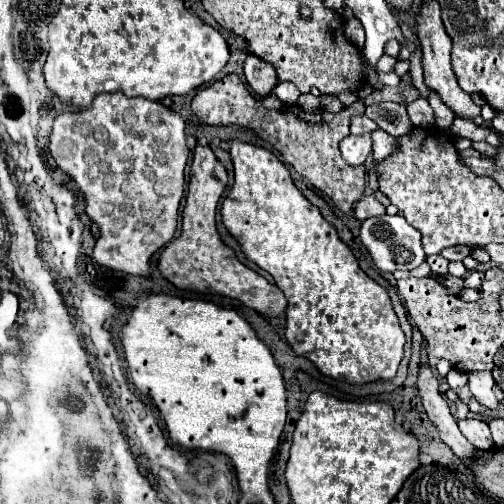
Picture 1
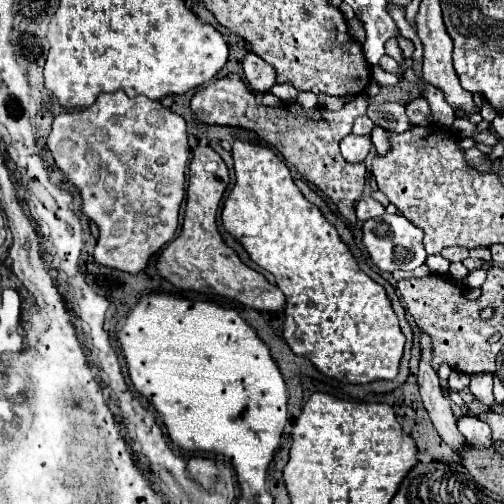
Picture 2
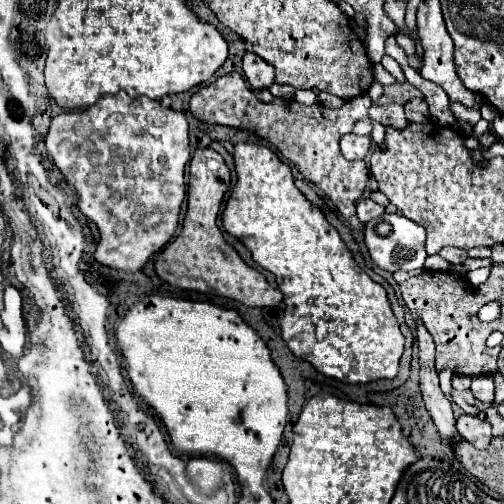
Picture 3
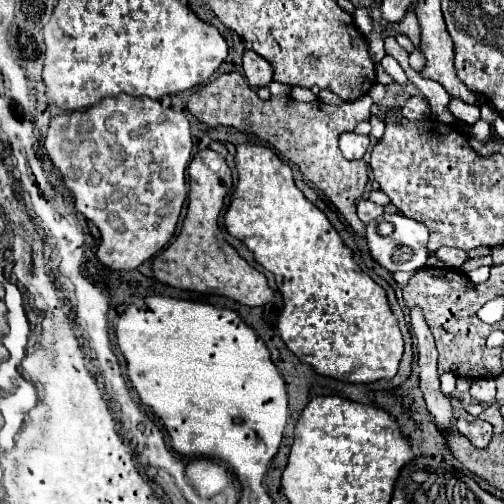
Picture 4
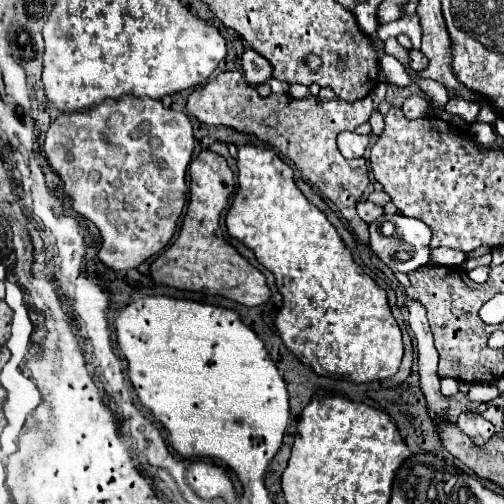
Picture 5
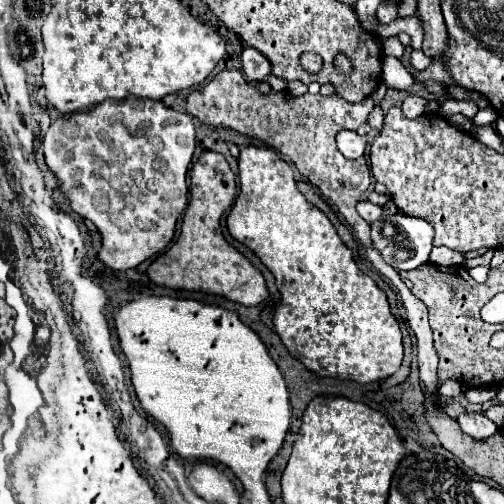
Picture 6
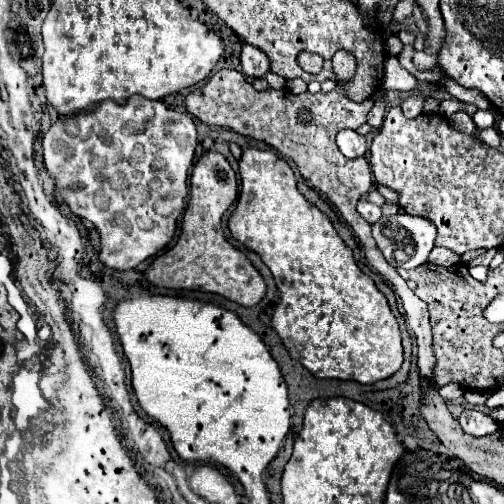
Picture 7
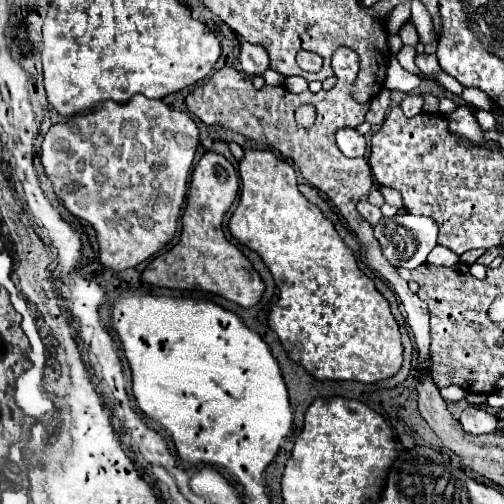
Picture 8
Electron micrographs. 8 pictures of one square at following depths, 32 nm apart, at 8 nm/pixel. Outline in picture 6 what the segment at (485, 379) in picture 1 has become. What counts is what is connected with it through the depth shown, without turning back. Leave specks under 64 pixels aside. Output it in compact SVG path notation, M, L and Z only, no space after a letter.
M470 388L466 392L466 398L472 404L484 404L484 402L492 400L496 394L498 394L498 388Z

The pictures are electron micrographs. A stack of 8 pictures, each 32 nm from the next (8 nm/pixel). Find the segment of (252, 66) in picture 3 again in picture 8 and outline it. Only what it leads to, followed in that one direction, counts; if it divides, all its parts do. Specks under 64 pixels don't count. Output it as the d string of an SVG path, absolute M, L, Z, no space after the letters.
M242 42L240 48L240 64L244 74L248 76L260 76L268 70L268 54L262 46L258 44L250 44L250 42Z

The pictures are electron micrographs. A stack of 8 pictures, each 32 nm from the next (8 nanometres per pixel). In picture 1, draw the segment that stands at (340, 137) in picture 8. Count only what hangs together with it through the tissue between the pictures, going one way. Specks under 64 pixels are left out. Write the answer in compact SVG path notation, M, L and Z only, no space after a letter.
M350 134L340 142L340 150L342 150L344 160L350 166L360 166L366 162L366 158L372 152L372 138L370 134L360 134L360 136Z

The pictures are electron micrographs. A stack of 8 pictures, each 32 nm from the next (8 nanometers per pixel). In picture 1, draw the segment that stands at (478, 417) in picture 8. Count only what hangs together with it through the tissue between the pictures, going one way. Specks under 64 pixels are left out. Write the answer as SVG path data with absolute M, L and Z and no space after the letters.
M478 418L460 420L458 426L460 426L460 432L466 436L466 440L472 442L476 448L480 448L480 450L494 448L490 428L488 428L488 424L484 420L478 420Z

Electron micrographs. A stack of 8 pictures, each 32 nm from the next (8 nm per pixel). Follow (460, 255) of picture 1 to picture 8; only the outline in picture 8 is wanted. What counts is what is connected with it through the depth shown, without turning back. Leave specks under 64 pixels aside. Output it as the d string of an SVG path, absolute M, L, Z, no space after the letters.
M436 246L428 256L428 262L436 264L436 266L454 266L458 260L460 260L458 254L454 254L452 250L448 250L444 246Z

